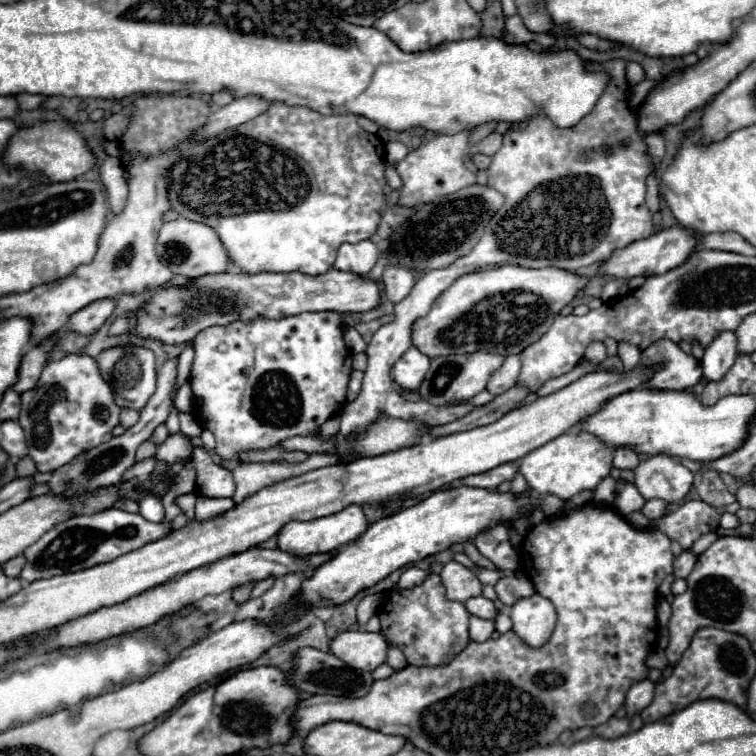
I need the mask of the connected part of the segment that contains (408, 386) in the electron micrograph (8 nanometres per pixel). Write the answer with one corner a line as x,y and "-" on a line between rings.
410,347
392,367
392,379
404,389
404,391
418,391
420,383
424,381
424,375
428,373
430,359
422,355
416,347

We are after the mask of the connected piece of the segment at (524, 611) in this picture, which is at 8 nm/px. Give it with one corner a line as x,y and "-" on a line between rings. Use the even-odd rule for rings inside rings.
538,593
516,601
510,609
510,619
514,623
512,631
516,631
528,647
542,647
556,627
554,605

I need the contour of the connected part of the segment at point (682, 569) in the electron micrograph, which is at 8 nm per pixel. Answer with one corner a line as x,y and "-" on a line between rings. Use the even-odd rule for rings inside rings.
684,551
682,555
674,557
674,575
682,577
682,579
688,577
688,573
694,567
694,563
696,563
696,555
692,551

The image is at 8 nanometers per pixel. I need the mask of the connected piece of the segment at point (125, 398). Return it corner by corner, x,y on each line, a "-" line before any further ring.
114,347
98,355
98,367
102,377
114,389
114,399
118,407
128,407
140,411
156,391
156,371
154,371
154,353
142,347

